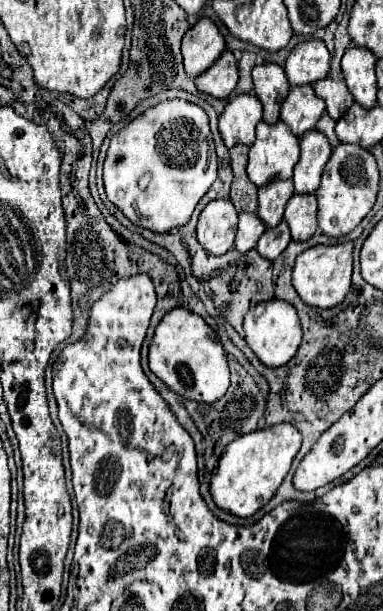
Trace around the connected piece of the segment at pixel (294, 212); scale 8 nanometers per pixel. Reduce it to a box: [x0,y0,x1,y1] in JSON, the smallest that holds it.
[285,194,317,242]

